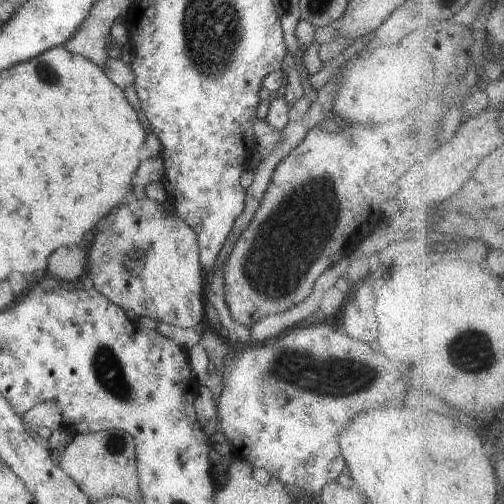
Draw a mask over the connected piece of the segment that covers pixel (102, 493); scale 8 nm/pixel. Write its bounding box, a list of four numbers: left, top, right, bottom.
[58,429,142,502]

